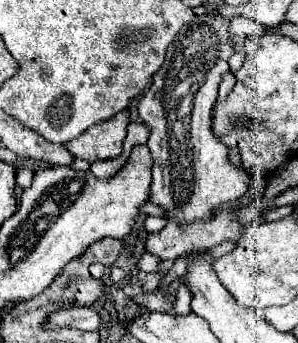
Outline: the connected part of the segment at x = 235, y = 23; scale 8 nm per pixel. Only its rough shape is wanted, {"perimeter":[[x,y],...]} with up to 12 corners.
{"perimeter":[[234,18],[230,38],[236,34],[258,36],[266,32],[252,18]]}

